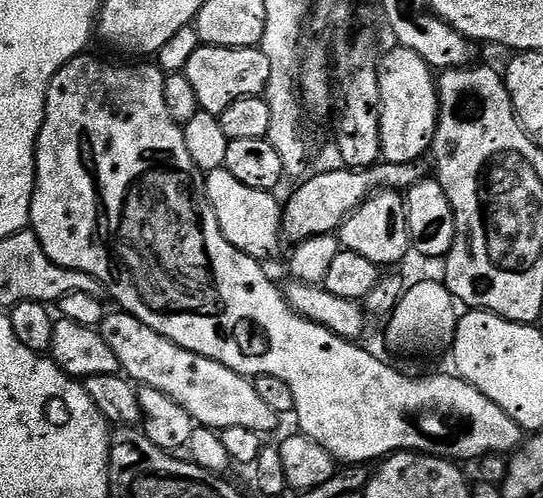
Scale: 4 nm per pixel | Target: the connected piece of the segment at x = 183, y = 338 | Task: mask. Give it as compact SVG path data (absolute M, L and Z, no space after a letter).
M79 56L64 64L50 81L46 93L46 115L38 133L38 149L36 156L36 176L34 177L34 195L30 205L29 229L40 240L44 252L58 266L69 270L79 270L96 279L107 295L119 302L121 309L127 314L136 316L148 328L155 330L160 336L180 344L180 348L188 348L200 356L208 356L208 360L216 360L224 364L224 368L232 368L232 372L244 375L251 380L263 378L271 374L276 380L284 380L288 388L292 388L294 397L294 414L298 418L297 429L307 434L320 448L324 448L338 464L366 464L385 459L399 452L429 454L435 458L448 458L459 464L467 464L475 458L481 460L487 454L510 456L521 447L524 432L500 404L492 404L484 392L472 388L464 379L450 374L434 374L431 378L409 378L398 370L393 370L386 362L381 362L374 354L369 354L357 341L342 338L332 333L328 328L317 326L312 320L296 313L286 300L285 293L266 275L266 270L259 259L240 252L220 232L220 224L216 220L216 212L212 212L212 204L206 195L206 174L192 160L188 152L188 144L184 144L184 129L172 120L168 113L168 103L164 100L164 84L166 74L157 65L151 66L113 66L110 62L101 62L98 58Z

